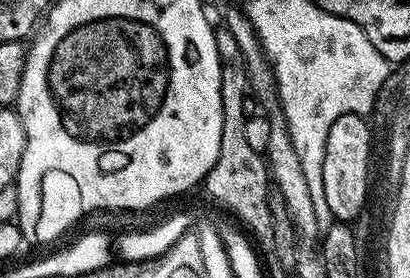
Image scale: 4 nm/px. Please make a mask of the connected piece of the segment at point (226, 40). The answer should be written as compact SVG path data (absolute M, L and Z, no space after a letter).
M219 26L214 29L216 34L216 49L219 52L220 60L220 97L223 98L223 130L220 131L219 158L206 171L203 177L203 184L209 191L209 196L217 204L222 204L228 215L234 221L243 223L249 227L248 235L252 237L258 245L265 247L265 250L271 250L275 246L275 230L271 222L271 206L269 205L269 193L271 191L271 177L269 175L269 166L266 157L262 153L251 150L251 145L247 143L247 137L243 131L245 118L243 116L242 105L243 98L249 94L249 71L246 66L246 60L243 58L242 50L239 48L235 36L231 34L229 28Z

